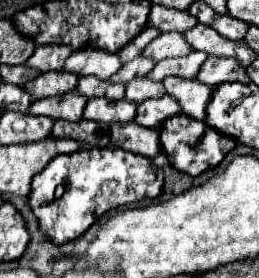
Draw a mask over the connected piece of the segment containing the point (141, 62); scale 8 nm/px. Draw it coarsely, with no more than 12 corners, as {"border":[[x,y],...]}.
{"border":[[150,58],[126,62],[110,82],[128,82],[146,76],[154,62]]}

